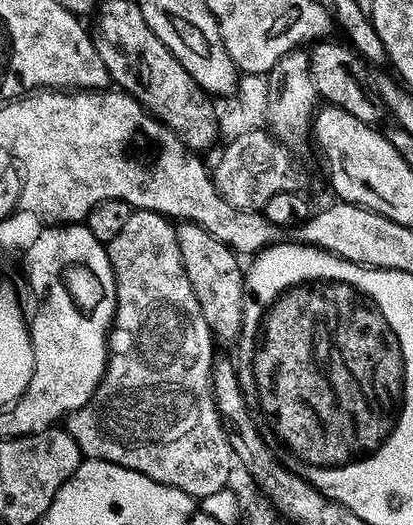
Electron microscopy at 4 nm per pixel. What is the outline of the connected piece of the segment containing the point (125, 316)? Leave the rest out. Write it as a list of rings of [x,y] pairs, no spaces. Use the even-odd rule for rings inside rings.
[[[138,209],[132,210],[131,216],[129,217],[129,222],[121,228],[121,233],[117,233],[117,237],[113,237],[111,243],[106,244],[107,256],[111,262],[111,268],[115,274],[115,317],[114,322],[111,325],[111,330],[107,336],[107,368],[103,374],[103,379],[97,385],[97,389],[91,394],[91,399],[85,405],[81,405],[76,411],[72,412],[65,419],[65,429],[73,437],[73,441],[77,441],[80,452],[86,458],[89,459],[104,459],[110,463],[116,463],[121,465],[125,469],[133,469],[137,473],[145,473],[145,477],[153,477],[153,481],[161,481],[165,485],[173,485],[177,489],[181,489],[185,493],[189,493],[195,498],[196,501],[208,497],[211,493],[217,493],[218,490],[225,488],[227,482],[227,471],[228,471],[228,452],[231,450],[229,445],[229,437],[227,436],[227,428],[223,425],[223,418],[219,416],[219,410],[215,404],[215,395],[211,391],[211,365],[213,360],[216,358],[217,352],[211,348],[211,343],[213,344],[213,336],[209,325],[205,321],[205,313],[201,313],[201,305],[197,305],[197,297],[193,293],[193,285],[189,285],[189,277],[185,273],[185,265],[181,261],[181,249],[177,245],[177,237],[175,236],[175,227],[173,226],[172,220],[168,219],[166,215],[159,215],[156,211],[141,211]]]

